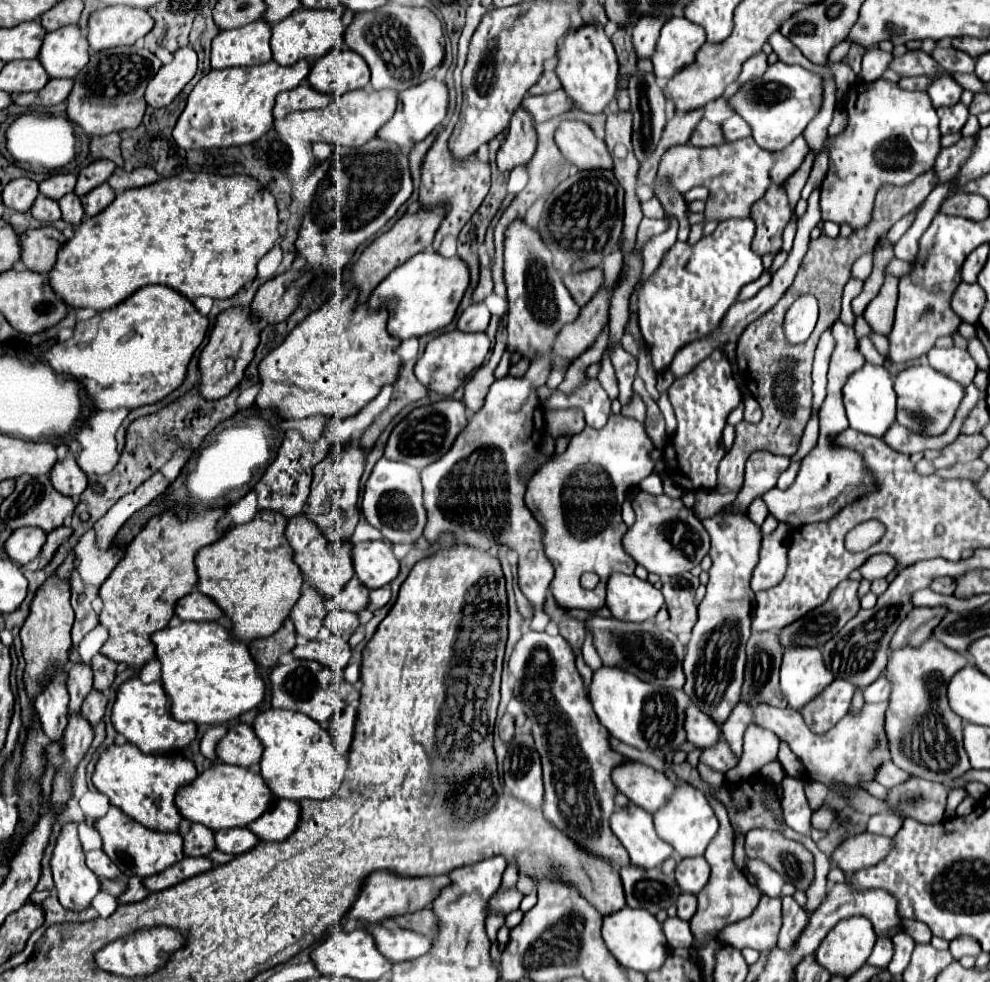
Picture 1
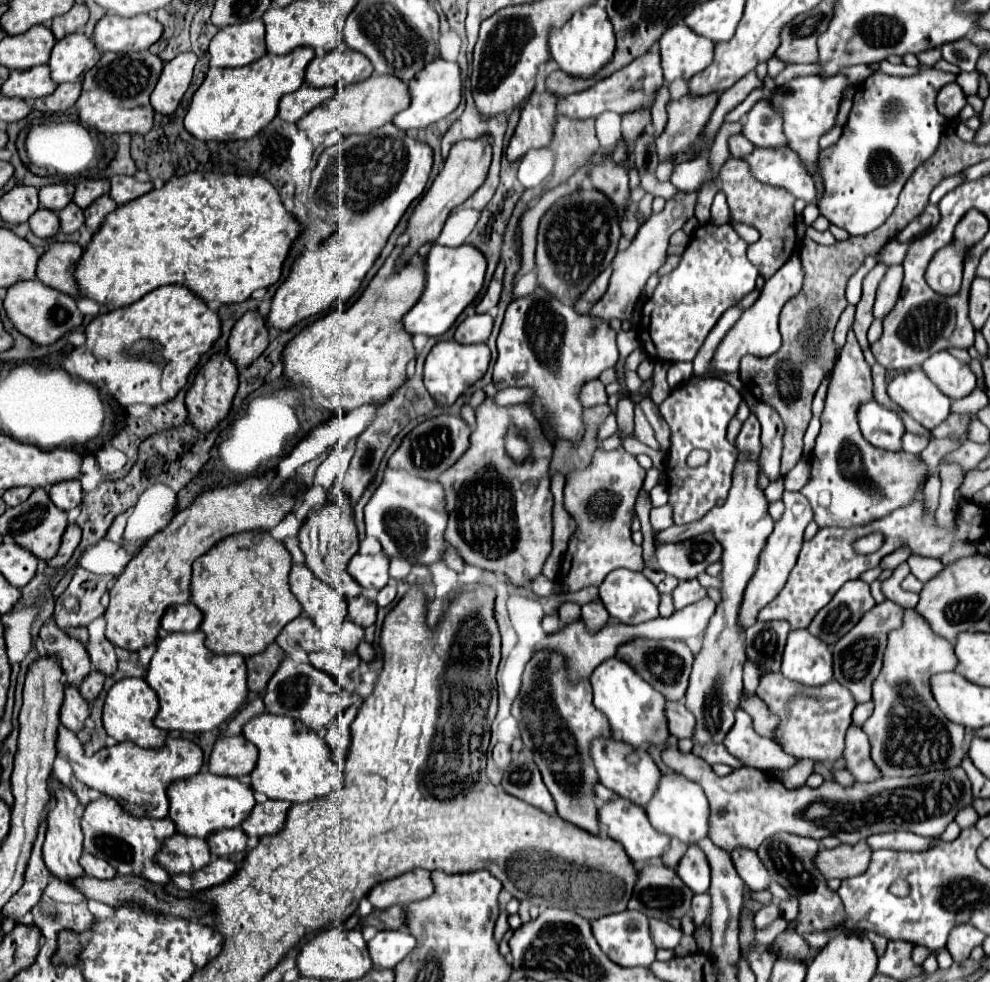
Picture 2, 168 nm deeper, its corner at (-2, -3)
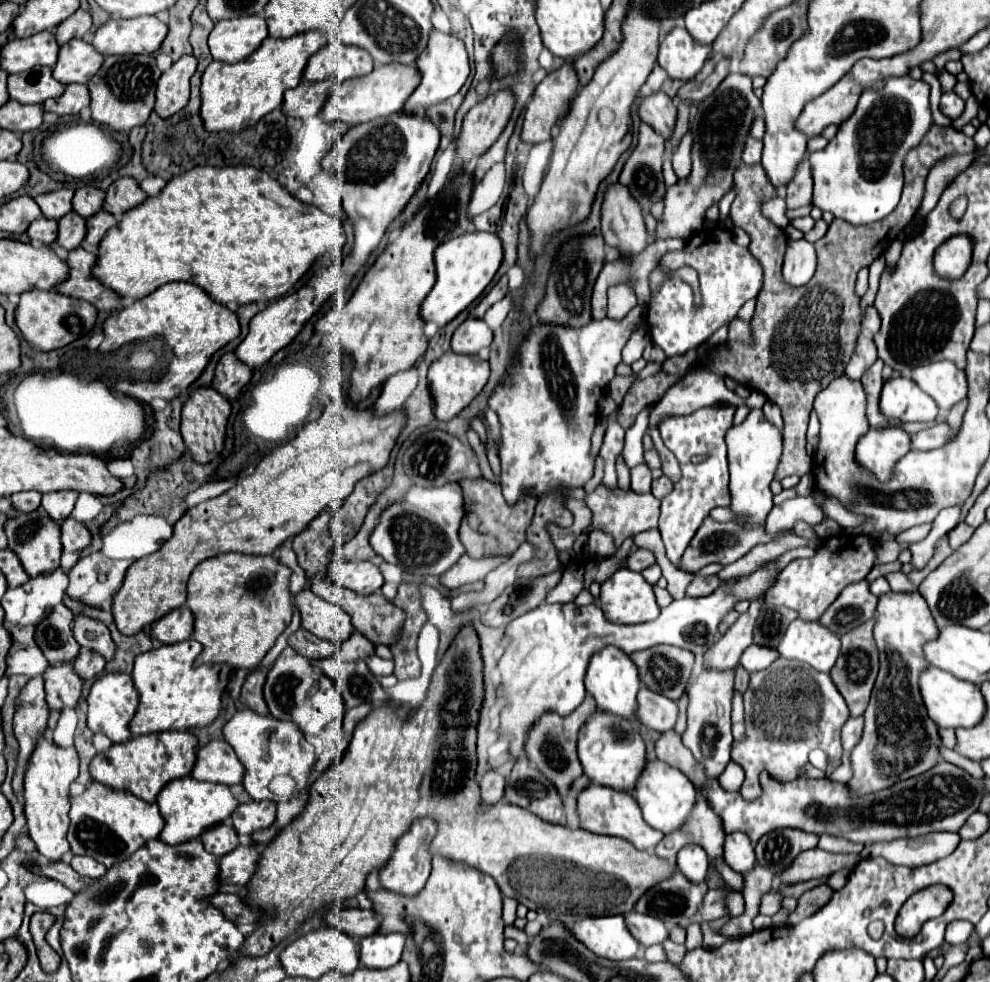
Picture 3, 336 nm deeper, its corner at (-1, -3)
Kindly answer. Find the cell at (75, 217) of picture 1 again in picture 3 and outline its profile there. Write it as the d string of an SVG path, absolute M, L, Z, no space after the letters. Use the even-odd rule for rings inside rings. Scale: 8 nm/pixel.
M69 211L65 217L61 217L59 221L59 235L57 235L57 243L61 247L65 247L67 251L75 249L81 245L81 241L85 239L85 219L81 215L77 215L75 211Z

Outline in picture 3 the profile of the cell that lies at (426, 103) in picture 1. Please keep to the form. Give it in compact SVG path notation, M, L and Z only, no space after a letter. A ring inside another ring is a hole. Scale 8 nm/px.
M433 31L427 49L421 53L421 57L417 57L417 69L421 73L421 83L403 107L403 113L407 113L407 115L421 115L425 109L429 109L437 103L443 103L445 99L459 93L459 89L465 85L465 81L469 77L469 59L467 59L465 45L451 35Z

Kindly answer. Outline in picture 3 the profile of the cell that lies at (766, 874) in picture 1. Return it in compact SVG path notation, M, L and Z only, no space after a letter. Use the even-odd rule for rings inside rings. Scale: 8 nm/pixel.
M731 833L725 837L725 863L745 875L755 867L755 851L753 845L749 841L749 837L745 837L745 833Z

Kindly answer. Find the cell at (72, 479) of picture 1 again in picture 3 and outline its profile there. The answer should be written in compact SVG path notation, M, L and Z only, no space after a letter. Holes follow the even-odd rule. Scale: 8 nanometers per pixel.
M55 491L55 493L45 493L41 507L47 511L47 515L55 521L65 519L71 515L73 505L77 501L77 491Z

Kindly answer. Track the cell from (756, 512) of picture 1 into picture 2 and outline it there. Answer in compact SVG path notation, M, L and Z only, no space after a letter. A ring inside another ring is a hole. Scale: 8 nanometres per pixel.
M784 477L776 479L774 483L770 483L770 485L766 487L766 499L768 499L768 501L778 501L778 499L782 499L782 493L784 493Z

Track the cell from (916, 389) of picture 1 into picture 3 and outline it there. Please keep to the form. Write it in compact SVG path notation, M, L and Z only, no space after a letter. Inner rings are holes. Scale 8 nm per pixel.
M891 377L883 385L881 411L901 421L933 421L937 403L909 377Z

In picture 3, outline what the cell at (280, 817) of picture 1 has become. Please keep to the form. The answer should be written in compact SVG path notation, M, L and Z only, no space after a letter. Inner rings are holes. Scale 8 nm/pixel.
M249 801L243 803L231 817L233 827L241 837L249 837L253 831L267 829L275 823L275 803L273 801Z

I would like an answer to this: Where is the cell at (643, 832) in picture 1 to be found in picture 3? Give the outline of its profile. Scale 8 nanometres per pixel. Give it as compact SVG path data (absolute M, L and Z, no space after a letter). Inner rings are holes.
M591 783L579 797L577 797L577 815L581 819L581 827L599 833L599 835L615 835L627 839L639 851L653 851L657 843L663 839L663 833L649 827L641 815L641 809L631 793L621 793L597 783Z

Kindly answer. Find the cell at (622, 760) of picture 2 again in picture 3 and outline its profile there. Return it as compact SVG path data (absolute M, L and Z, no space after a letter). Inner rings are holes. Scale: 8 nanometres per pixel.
M595 711L595 715L585 723L579 731L579 761L593 783L611 787L615 791L633 793L637 781L645 771L645 743L639 735L639 727L635 721L625 721L619 717L611 717L609 713Z

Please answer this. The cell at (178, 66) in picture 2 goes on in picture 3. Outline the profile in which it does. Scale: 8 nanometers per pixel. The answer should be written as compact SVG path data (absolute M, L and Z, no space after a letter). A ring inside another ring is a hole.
M183 55L169 71L165 71L157 81L157 103L155 113L159 117L171 117L181 111L189 101L189 79L197 69L197 59L193 55Z

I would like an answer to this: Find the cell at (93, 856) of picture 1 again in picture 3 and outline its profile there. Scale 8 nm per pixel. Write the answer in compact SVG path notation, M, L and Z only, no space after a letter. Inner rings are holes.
M75 855L73 861L71 861L71 867L79 873L79 875L85 875L85 877L91 877L91 879L99 879L107 873L107 867L101 865L99 861L91 859L91 857L81 857L81 855Z

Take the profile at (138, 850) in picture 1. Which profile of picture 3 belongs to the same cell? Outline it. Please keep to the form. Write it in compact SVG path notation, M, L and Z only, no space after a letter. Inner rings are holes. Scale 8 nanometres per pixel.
M91 783L79 797L71 797L71 825L67 839L75 855L89 855L107 869L129 859L149 839L157 839L163 831L165 819L155 803L145 803L129 791L115 791L101 783Z

